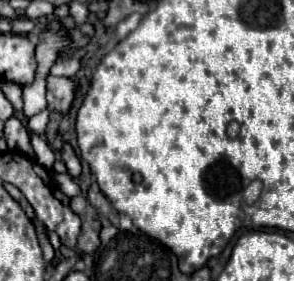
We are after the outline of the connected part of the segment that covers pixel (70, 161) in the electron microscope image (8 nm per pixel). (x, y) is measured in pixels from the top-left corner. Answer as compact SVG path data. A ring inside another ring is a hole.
M69 142L63 144L63 148L61 148L61 158L63 158L65 166L67 166L67 172L69 172L73 178L81 174L81 162L79 162L79 158L77 158L77 154L75 154L75 150L73 150L73 146L71 146Z

